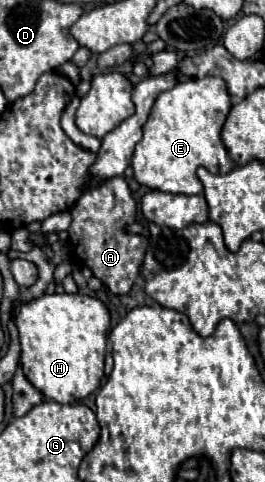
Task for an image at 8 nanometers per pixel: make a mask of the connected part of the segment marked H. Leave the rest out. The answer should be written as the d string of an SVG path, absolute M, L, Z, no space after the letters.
M43 294L29 304L23 304L17 314L17 330L21 340L21 366L27 380L45 396L59 404L73 404L87 398L99 388L103 380L103 356L107 346L107 332L111 326L105 304L87 294Z

